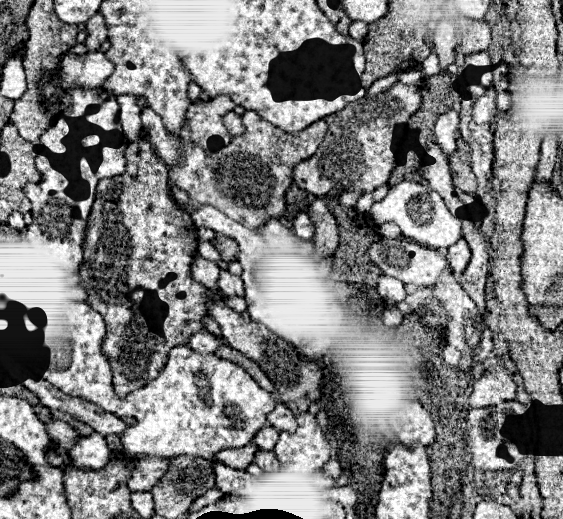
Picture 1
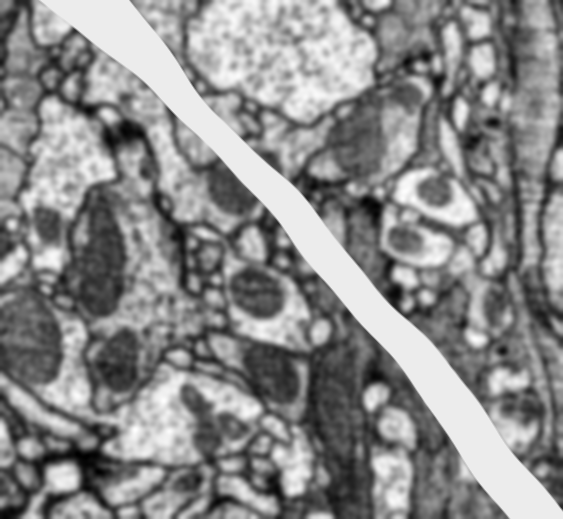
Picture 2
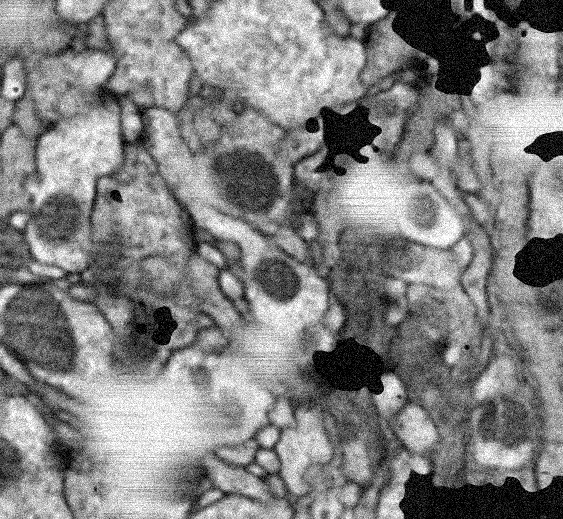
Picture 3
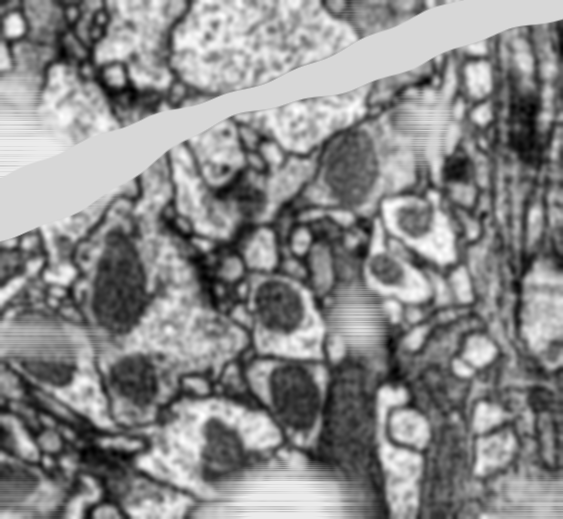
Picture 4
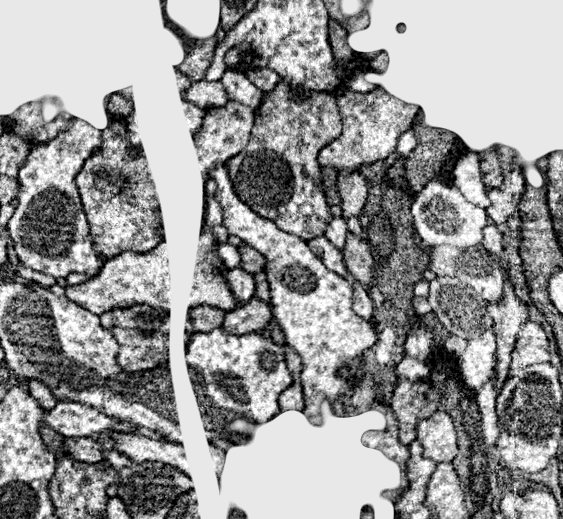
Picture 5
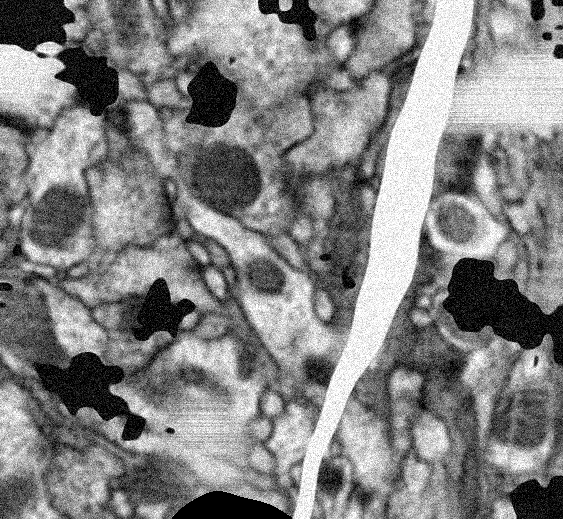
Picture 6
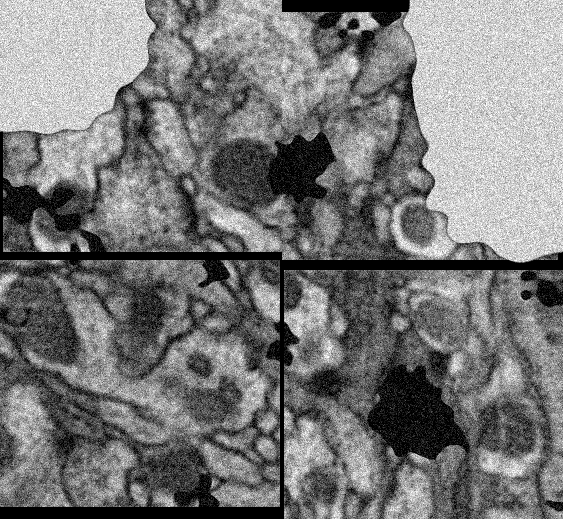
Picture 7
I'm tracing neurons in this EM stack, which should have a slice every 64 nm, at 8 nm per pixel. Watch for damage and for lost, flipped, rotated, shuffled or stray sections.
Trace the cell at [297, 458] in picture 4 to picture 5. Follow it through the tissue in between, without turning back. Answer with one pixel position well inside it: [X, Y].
[291, 400]

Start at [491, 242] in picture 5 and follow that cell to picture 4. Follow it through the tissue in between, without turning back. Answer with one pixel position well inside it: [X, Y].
[461, 281]

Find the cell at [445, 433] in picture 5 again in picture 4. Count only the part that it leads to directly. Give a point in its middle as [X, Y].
[408, 426]

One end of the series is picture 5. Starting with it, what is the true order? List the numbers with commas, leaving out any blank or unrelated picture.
5, 6, 7, 3, 1, 2, 4

